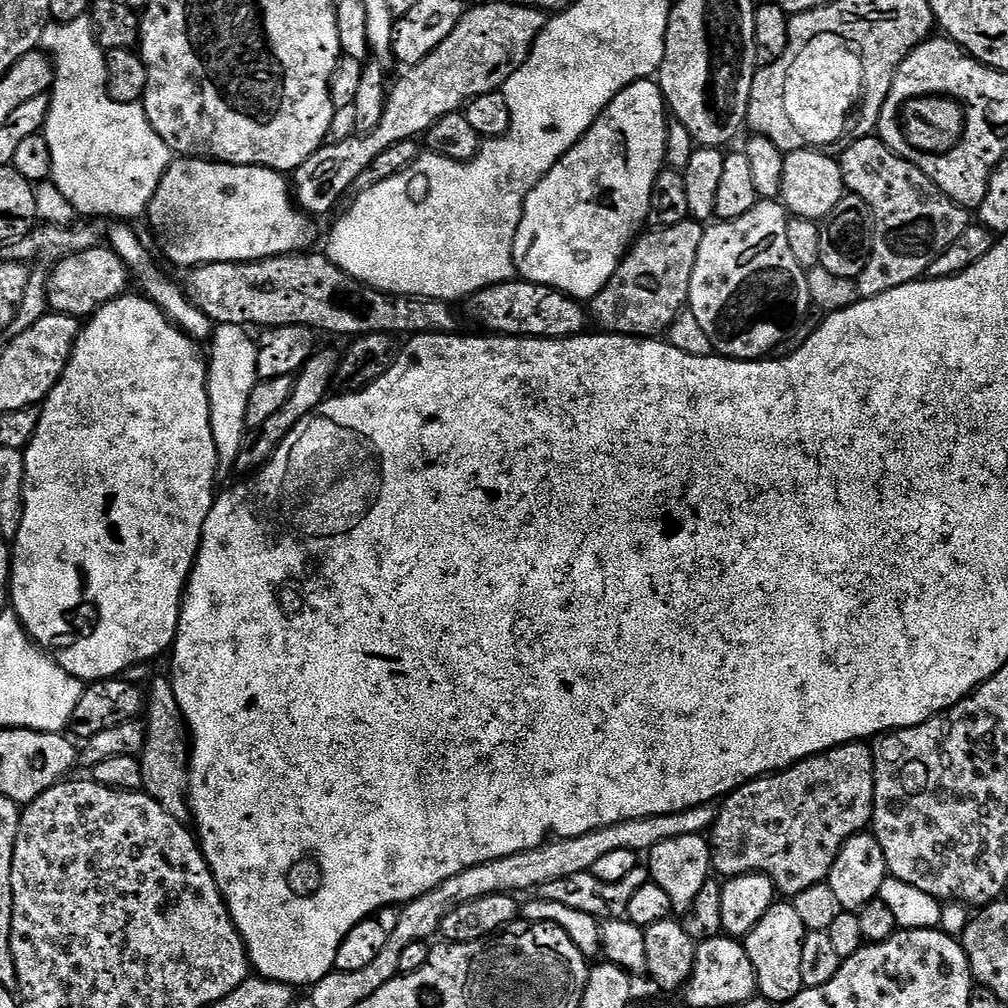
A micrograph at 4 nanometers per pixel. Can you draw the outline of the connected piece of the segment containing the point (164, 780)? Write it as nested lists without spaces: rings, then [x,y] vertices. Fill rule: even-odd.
[[[171,679],[156,680],[146,700],[148,737],[144,753],[138,759],[142,766],[143,791],[147,792],[166,814],[181,822],[192,820],[192,807],[188,804],[188,766],[190,740],[186,735],[186,721],[178,706],[178,698],[172,689]],[[185,736],[185,737],[184,737]]]

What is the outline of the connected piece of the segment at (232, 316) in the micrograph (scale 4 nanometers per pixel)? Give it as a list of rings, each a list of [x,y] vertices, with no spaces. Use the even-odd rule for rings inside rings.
[[[293,254],[290,256],[271,256],[265,260],[249,260],[243,264],[199,264],[198,267],[191,269],[187,273],[188,284],[186,283],[186,295],[191,303],[196,305],[198,310],[202,310],[202,314],[206,314],[212,319],[213,325],[218,324],[242,324],[245,326],[253,326],[257,324],[257,329],[277,328],[278,326],[294,326],[301,324],[307,328],[315,330],[317,333],[329,332],[332,336],[348,336],[347,338],[355,338],[358,336],[369,336],[371,332],[386,332],[389,334],[401,334],[405,332],[405,337],[414,336],[430,336],[433,334],[452,334],[457,331],[456,328],[456,312],[451,303],[447,300],[435,300],[434,298],[426,298],[425,296],[395,296],[392,292],[379,292],[377,288],[372,288],[369,284],[356,280],[350,274],[346,274],[346,270],[339,268],[335,262],[326,254],[320,256],[308,256],[312,254]]]

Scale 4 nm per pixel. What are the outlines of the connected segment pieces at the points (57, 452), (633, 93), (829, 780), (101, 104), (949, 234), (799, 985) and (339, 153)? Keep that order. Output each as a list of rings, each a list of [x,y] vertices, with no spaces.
[[[125,294],[117,300],[112,300],[106,306],[102,306],[95,312],[90,319],[83,325],[79,338],[72,351],[70,362],[62,374],[62,378],[50,390],[40,408],[40,421],[38,430],[34,438],[24,449],[24,513],[18,534],[10,544],[10,608],[15,612],[16,617],[22,622],[22,626],[28,631],[28,635],[62,666],[62,670],[69,672],[74,678],[91,682],[93,680],[110,680],[120,678],[125,675],[127,668],[132,668],[135,664],[144,664],[147,660],[152,660],[155,656],[160,656],[169,651],[176,642],[176,631],[180,625],[180,605],[184,603],[184,594],[188,587],[188,577],[192,574],[192,566],[196,562],[196,555],[200,552],[200,539],[206,526],[206,518],[212,509],[212,501],[218,495],[216,480],[218,481],[218,461],[216,458],[216,447],[214,446],[214,434],[210,426],[210,402],[208,401],[208,362],[205,353],[200,353],[201,345],[192,337],[177,328],[169,319],[168,315],[156,305],[153,300],[149,300],[143,294]]]
[[[649,78],[634,82],[630,86],[622,89],[612,99],[610,106],[606,106],[606,110],[596,119],[594,126],[590,126],[588,133],[573,148],[568,149],[565,156],[539,180],[536,188],[530,190],[530,194],[526,198],[522,222],[518,226],[518,234],[514,238],[514,262],[516,263],[517,273],[523,279],[534,282],[535,284],[541,284],[542,286],[550,286],[554,290],[564,292],[567,296],[573,296],[575,300],[591,302],[606,286],[606,282],[610,282],[610,278],[614,278],[620,261],[624,259],[625,254],[632,247],[636,237],[645,231],[646,225],[648,224],[650,194],[654,190],[654,182],[658,178],[658,174],[665,167],[666,157],[668,155],[666,134],[668,133],[669,119],[670,116],[666,111],[666,105],[664,103],[664,94],[661,92],[660,85],[655,79]]]
[[[857,742],[854,744],[839,744],[829,752],[819,752],[811,756],[809,760],[800,760],[791,764],[780,772],[774,772],[767,776],[759,776],[757,780],[751,780],[740,788],[735,788],[729,796],[723,797],[716,813],[716,821],[713,822],[710,835],[707,837],[708,846],[712,849],[712,872],[720,878],[731,878],[733,876],[745,876],[751,872],[761,872],[768,876],[770,882],[774,882],[777,893],[784,898],[795,898],[802,894],[802,890],[810,890],[810,886],[825,883],[834,866],[834,858],[838,858],[840,847],[849,840],[851,836],[857,836],[871,825],[872,811],[874,810],[874,758],[872,749],[867,743]]]
[[[91,15],[82,18],[74,18],[74,22],[50,22],[46,26],[46,30],[42,34],[42,42],[40,48],[47,52],[52,58],[52,64],[56,67],[56,77],[50,89],[52,105],[48,111],[48,117],[44,123],[44,131],[42,135],[46,138],[46,142],[50,142],[50,158],[52,159],[51,183],[58,186],[58,190],[62,190],[62,194],[66,194],[66,198],[70,198],[72,205],[76,207],[77,213],[83,216],[140,216],[145,215],[147,206],[154,198],[154,194],[158,190],[158,186],[162,182],[162,178],[166,174],[166,170],[174,159],[174,154],[166,146],[166,142],[162,142],[162,138],[158,138],[158,134],[154,130],[154,126],[150,126],[150,118],[146,118],[146,110],[143,103],[123,104],[122,102],[114,102],[114,98],[110,98],[108,93],[108,75],[106,74],[106,58],[104,57],[105,49],[101,48],[100,43],[96,41],[96,31],[92,29]]]
[[[879,135],[860,136],[853,139],[852,145],[841,152],[839,157],[844,187],[851,195],[862,198],[866,206],[870,206],[874,221],[874,235],[872,238],[872,257],[868,259],[866,270],[855,279],[861,297],[867,298],[886,294],[886,290],[894,290],[912,280],[921,279],[927,273],[928,267],[966,230],[970,223],[969,209],[954,203],[918,166],[914,166],[906,158],[894,154],[885,146]]]
[[[777,902],[770,906],[766,918],[762,918],[762,922],[758,922],[758,926],[754,926],[754,930],[750,930],[750,934],[743,937],[744,949],[754,966],[757,993],[767,1000],[769,1005],[783,1006],[787,1000],[793,1000],[799,992],[804,991],[805,986],[802,982],[802,942],[805,935],[806,930],[802,926],[802,918],[798,918],[798,910],[794,910],[791,902]]]
[[[518,2],[480,4],[477,8],[469,7],[458,22],[458,26],[454,26],[450,38],[446,38],[446,42],[442,42],[442,46],[438,46],[434,54],[426,54],[422,62],[411,65],[405,71],[408,73],[401,78],[400,84],[391,85],[386,110],[382,114],[382,122],[374,130],[346,138],[346,142],[325,143],[324,147],[310,154],[310,158],[302,162],[302,166],[296,168],[294,173],[295,203],[313,217],[326,215],[348,191],[356,188],[360,175],[372,166],[378,154],[382,154],[382,150],[390,150],[390,146],[398,142],[423,137],[442,118],[461,111],[474,98],[482,94],[501,91],[504,83],[510,78],[510,74],[514,74],[514,70],[518,70],[526,62],[526,58],[532,52],[534,42],[542,34],[545,23],[545,13],[540,9],[527,8]]]

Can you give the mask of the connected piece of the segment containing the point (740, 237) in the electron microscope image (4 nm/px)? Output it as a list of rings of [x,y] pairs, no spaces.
[[[760,200],[742,218],[733,220],[721,220],[705,227],[702,246],[698,246],[698,258],[694,262],[694,278],[690,278],[690,294],[688,295],[688,308],[698,318],[698,323],[702,325],[702,330],[710,337],[713,349],[719,355],[729,360],[758,360],[769,355],[771,350],[779,349],[785,340],[789,339],[791,328],[796,328],[800,324],[800,319],[807,314],[808,308],[813,307],[808,289],[808,274],[802,266],[798,266],[797,260],[794,259],[793,252],[790,251],[790,241],[786,238],[786,226],[790,213],[783,203],[774,200]]]

